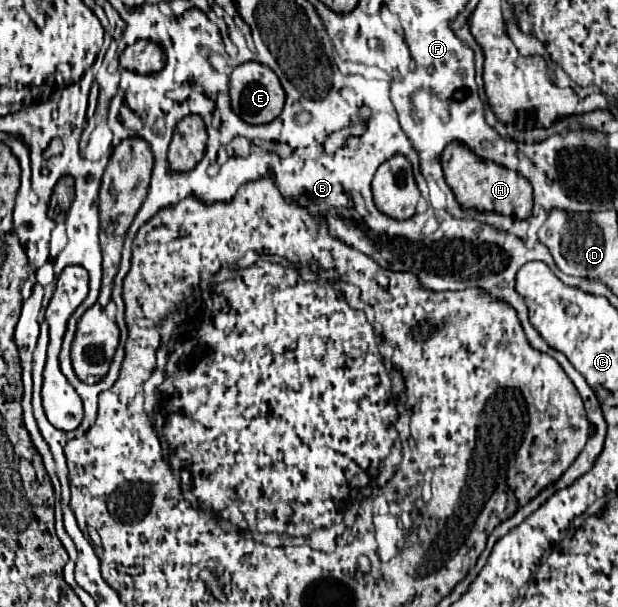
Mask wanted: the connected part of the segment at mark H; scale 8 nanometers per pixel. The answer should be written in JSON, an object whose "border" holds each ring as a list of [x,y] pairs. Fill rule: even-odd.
{"border":[[[452,142],[442,152],[442,168],[446,184],[452,188],[462,208],[478,212],[498,212],[502,216],[512,216],[518,220],[526,220],[532,216],[532,186],[520,174],[506,170],[490,160],[478,158],[474,152],[458,142]]]}

